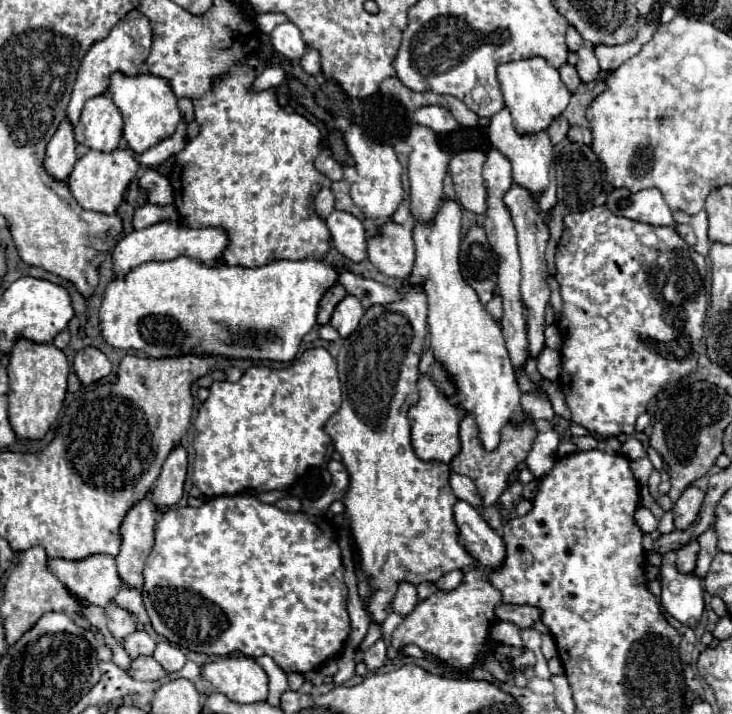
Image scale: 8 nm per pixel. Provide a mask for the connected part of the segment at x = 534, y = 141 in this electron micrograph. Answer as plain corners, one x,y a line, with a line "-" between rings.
503,108
499,114
495,114
489,120
487,134
489,134
489,140
491,140
493,148
497,148
503,156
507,156
511,160
511,166
513,166
513,184
527,188
533,196
541,194
549,186
549,170
551,170
551,162
553,162
553,144
551,144
547,132
527,134
527,136
517,134
515,128
513,128
513,124
511,124
509,110

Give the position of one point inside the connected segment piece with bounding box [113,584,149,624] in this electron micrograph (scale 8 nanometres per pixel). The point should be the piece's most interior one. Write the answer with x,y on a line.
127,598

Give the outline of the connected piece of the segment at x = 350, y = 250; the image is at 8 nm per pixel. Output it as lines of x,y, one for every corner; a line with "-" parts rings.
333,210
327,218
327,228
331,230
331,238
335,248
349,258
351,262
361,262
367,258
367,236
363,222
343,210

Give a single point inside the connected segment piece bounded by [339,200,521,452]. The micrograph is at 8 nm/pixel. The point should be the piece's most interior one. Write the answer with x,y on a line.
467,342

